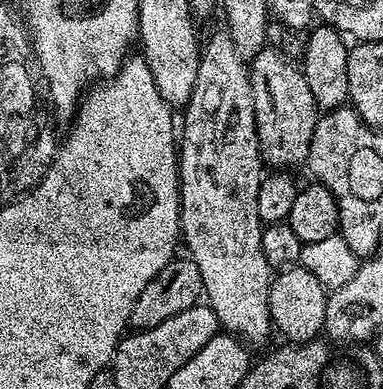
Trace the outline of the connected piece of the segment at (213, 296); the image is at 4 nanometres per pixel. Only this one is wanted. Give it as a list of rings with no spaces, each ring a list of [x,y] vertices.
[[[219,32],[205,39],[198,60],[198,75],[188,105],[180,114],[180,157],[178,184],[182,196],[181,237],[189,257],[200,268],[202,289],[208,305],[218,317],[223,331],[242,339],[243,343],[262,342],[272,334],[268,292],[272,267],[264,260],[260,248],[263,223],[256,200],[264,177],[262,153],[258,150],[258,133],[254,115],[254,97],[247,63],[238,55],[229,34]]]

